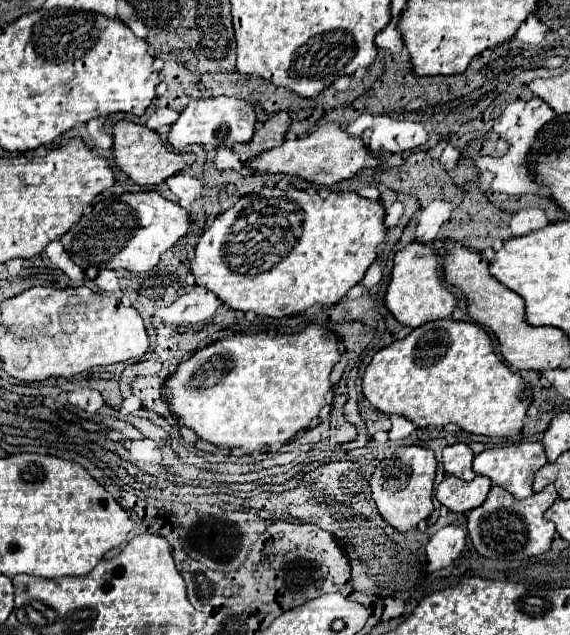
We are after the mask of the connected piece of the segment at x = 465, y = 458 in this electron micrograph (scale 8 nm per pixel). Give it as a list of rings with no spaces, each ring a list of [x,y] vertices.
[[[454,443],[454,445],[448,445],[444,451],[442,451],[442,463],[444,463],[444,471],[448,475],[456,475],[464,481],[472,481],[476,477],[476,473],[472,471],[472,459],[474,459],[474,453],[468,445],[464,443]]]

